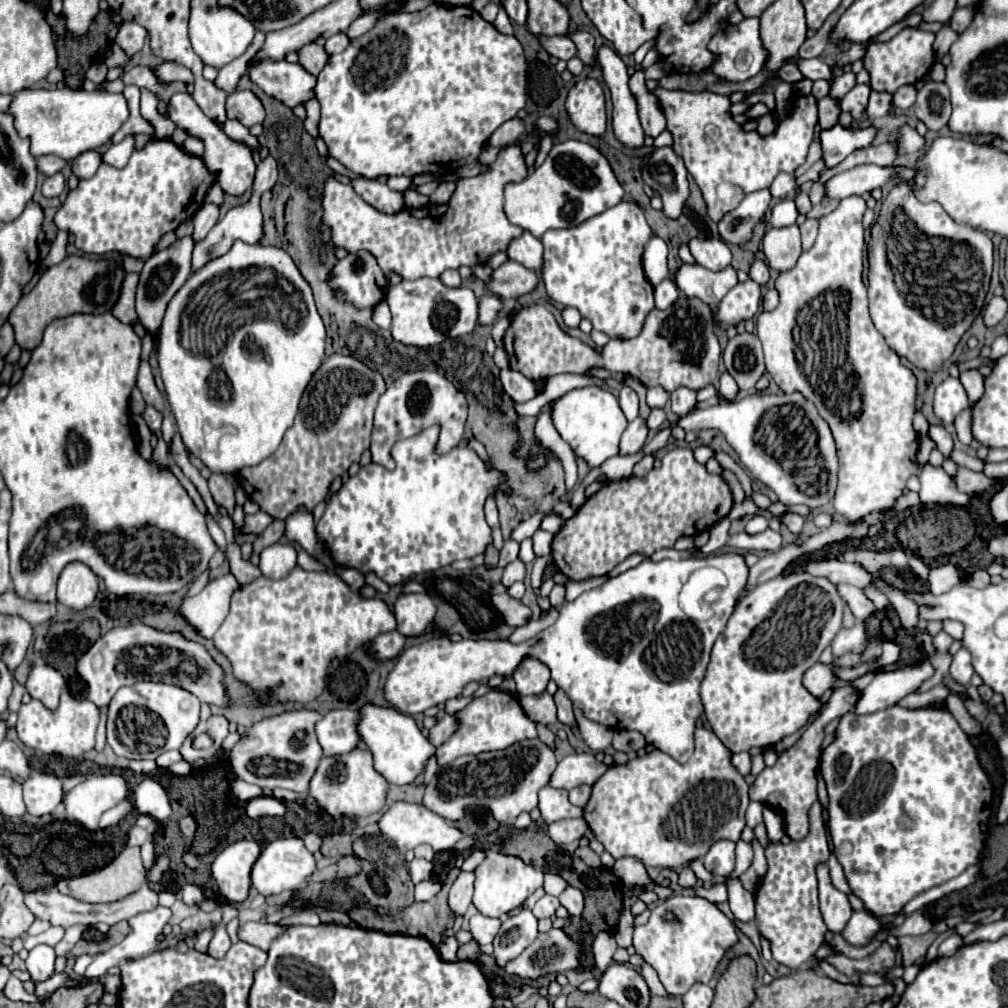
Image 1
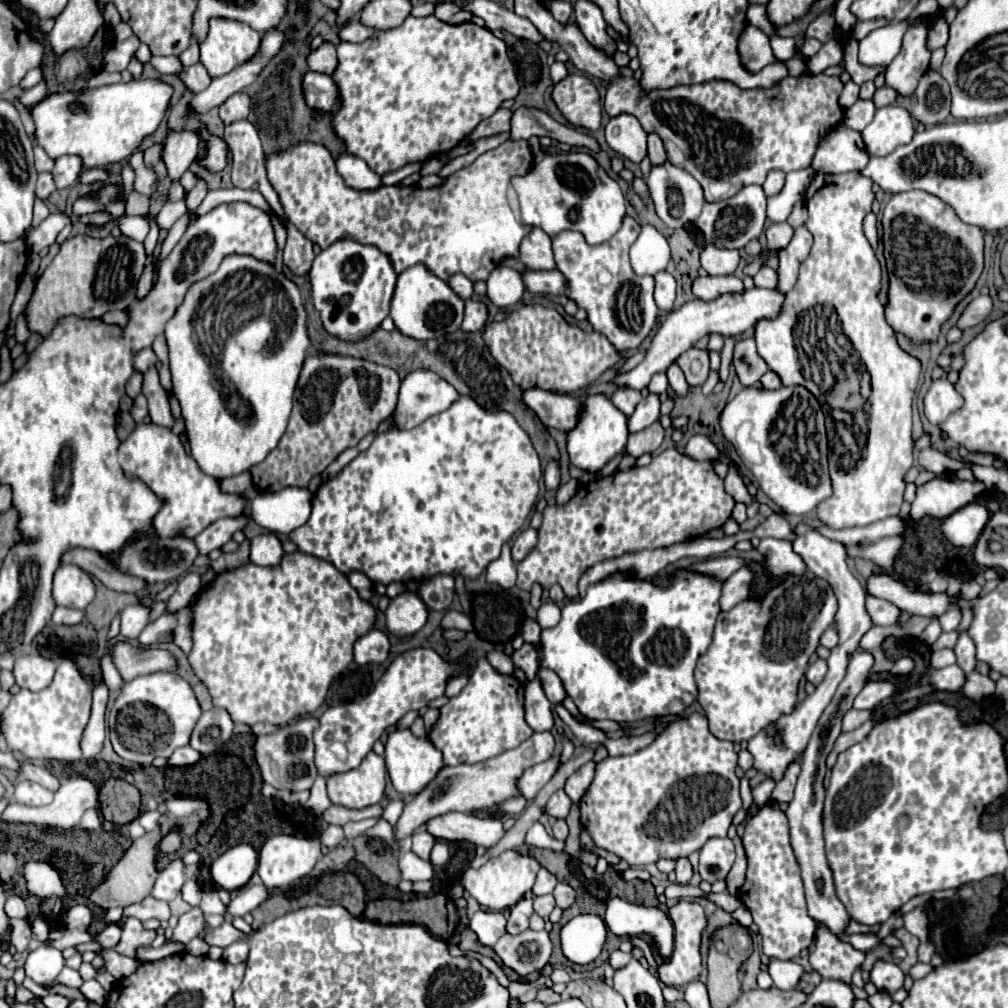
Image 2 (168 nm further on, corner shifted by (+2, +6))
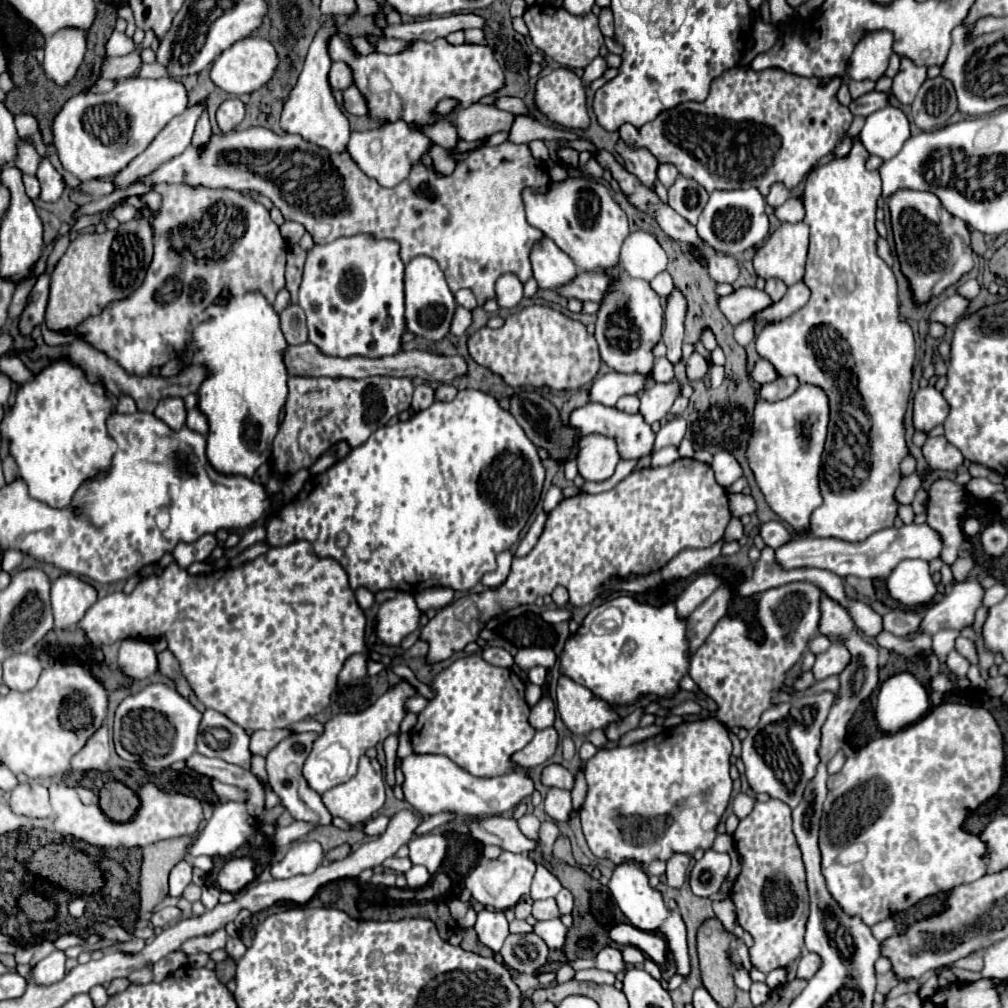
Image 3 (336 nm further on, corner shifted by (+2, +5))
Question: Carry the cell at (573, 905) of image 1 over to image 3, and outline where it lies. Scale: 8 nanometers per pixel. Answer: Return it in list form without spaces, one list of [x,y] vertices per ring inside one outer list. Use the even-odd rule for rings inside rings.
[[[561,889],[555,899],[557,899],[557,905],[559,905],[559,913],[561,915],[571,913],[571,909],[573,909],[573,895],[567,889]]]

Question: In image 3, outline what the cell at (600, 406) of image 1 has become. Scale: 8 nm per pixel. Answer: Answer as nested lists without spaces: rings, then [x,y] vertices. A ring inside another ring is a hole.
[[[593,433],[593,435],[585,435],[579,439],[577,465],[585,481],[609,479],[619,459],[621,455],[617,455],[617,445],[611,437]]]

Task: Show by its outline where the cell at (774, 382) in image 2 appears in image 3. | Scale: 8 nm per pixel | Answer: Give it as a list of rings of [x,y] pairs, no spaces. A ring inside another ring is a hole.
[[[777,377],[777,381],[761,385],[761,399],[765,401],[779,401],[789,397],[799,387],[797,377]]]

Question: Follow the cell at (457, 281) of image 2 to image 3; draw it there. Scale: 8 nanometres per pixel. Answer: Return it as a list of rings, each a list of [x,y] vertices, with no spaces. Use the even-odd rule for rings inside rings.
[[[459,289],[455,293],[455,301],[467,309],[475,309],[477,307],[477,299],[473,297],[473,291],[471,289]]]

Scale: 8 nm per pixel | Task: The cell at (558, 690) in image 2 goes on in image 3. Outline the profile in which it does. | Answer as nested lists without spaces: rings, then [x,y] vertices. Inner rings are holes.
[[[561,675],[557,681],[557,709],[571,733],[585,737],[593,729],[605,729],[617,721],[617,713],[601,699],[595,699],[589,689]]]

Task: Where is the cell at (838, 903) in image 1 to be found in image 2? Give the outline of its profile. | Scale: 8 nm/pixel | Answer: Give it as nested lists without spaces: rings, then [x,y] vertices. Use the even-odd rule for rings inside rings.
[[[817,932],[815,948],[809,954],[809,964],[815,972],[821,974],[821,978],[843,980],[851,984],[856,998],[867,999],[867,993],[851,981],[855,968],[863,964],[861,952],[853,952],[849,944],[841,944],[841,940],[837,940],[837,936],[831,932]]]

